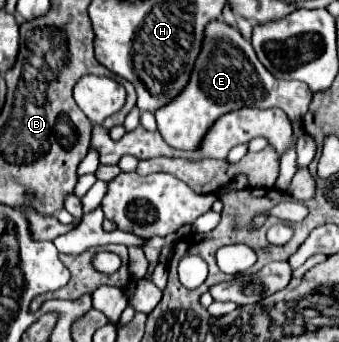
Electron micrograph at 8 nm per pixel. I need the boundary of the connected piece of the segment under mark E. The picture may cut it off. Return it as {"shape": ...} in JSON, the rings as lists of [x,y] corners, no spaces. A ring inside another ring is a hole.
{"shape":[[[213,19],[205,27],[205,39],[191,71],[189,83],[175,99],[171,99],[165,107],[157,109],[157,129],[171,147],[181,151],[193,151],[199,147],[205,131],[223,113],[241,107],[279,107],[291,121],[301,121],[307,113],[311,97],[313,93],[301,81],[273,79],[273,75],[269,75],[269,71],[257,59],[251,43],[237,31],[237,27]]]}

